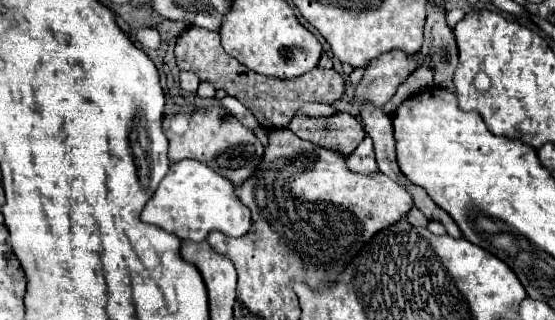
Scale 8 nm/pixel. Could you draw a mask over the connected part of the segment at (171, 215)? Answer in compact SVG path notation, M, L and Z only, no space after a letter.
M185 159L185 161L171 163L169 173L163 177L157 191L143 207L141 221L157 225L169 233L175 233L179 239L189 239L189 241L201 243L201 241L205 241L209 231L221 231L227 237L243 237L251 227L251 211L241 203L241 199L235 195L235 187L225 177L217 175L213 169L209 169L201 161Z

